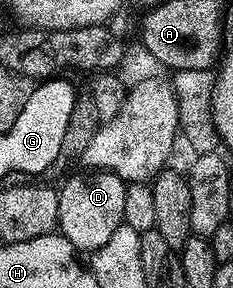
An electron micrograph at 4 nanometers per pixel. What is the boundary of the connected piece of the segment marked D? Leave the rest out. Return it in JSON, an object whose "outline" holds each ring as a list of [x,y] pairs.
{"outline":[[[85,171],[86,173],[78,173],[75,177],[67,179],[58,189],[58,229],[63,237],[69,239],[75,250],[93,251],[104,247],[104,243],[108,243],[108,239],[112,235],[112,231],[116,231],[116,227],[120,227],[124,219],[124,191],[127,182],[114,173],[105,171]]]}

